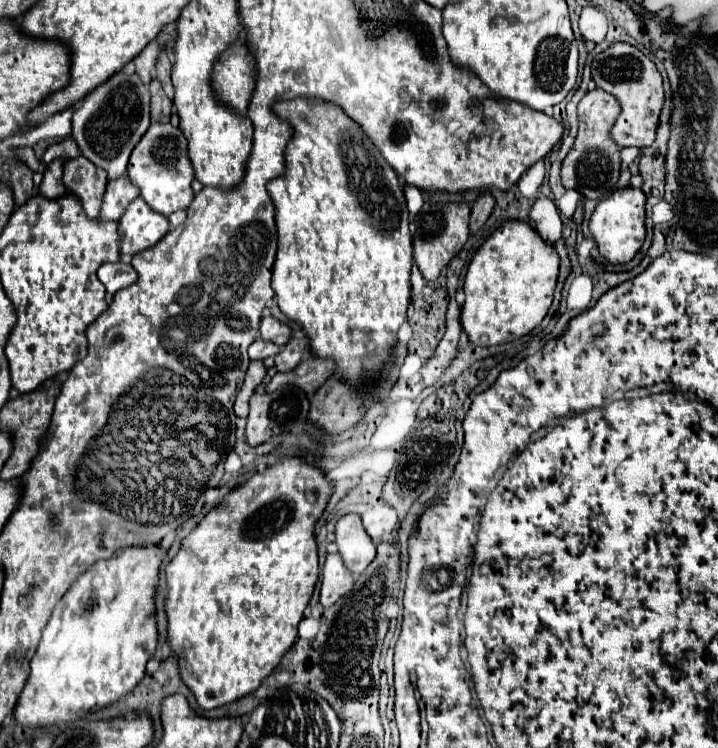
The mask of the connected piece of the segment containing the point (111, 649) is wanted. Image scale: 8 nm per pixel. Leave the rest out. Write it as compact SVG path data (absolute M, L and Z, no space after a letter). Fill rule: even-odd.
M132 545L118 549L110 559L96 561L64 593L42 631L38 651L30 663L30 677L18 697L14 717L26 727L44 727L48 723L66 723L100 709L134 689L144 677L146 661L158 645L156 627L156 591L158 573L164 559L160 545Z

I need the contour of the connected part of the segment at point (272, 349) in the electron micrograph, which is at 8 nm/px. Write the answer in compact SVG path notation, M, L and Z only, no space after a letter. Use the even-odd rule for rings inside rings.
M256 337L256 341L248 349L248 355L254 361L254 359L266 359L268 355L276 355L278 351L280 351L280 347L276 347L276 343L266 341L262 337Z

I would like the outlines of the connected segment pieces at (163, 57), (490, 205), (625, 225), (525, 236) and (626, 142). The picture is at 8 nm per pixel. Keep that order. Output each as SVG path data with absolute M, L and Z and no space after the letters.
M168 49L160 53L158 57L158 63L156 63L156 79L162 83L166 95L172 99L174 97L174 87L172 87L172 81L170 81L170 73L172 73L172 61L168 57Z
M482 193L476 201L474 201L474 207L472 207L472 217L470 217L470 231L476 233L484 223L486 219L490 217L494 209L494 197L490 193Z
M626 187L626 189L614 191L610 197L602 199L598 203L598 207L594 209L592 219L590 219L590 231L598 243L600 255L606 257L610 263L614 263L614 265L628 263L640 251L644 237L646 237L644 205L646 205L646 195L642 193L642 189Z
M524 221L502 223L474 253L464 277L466 303L460 323L468 339L480 347L510 343L530 333L546 317L558 281L560 257L536 229Z
M614 43L606 51L598 53L592 61L592 79L596 85L608 93L612 93L620 105L622 113L612 129L612 137L618 147L648 147L656 139L656 129L660 121L660 111L664 105L664 87L662 75L656 65L634 45L630 43Z

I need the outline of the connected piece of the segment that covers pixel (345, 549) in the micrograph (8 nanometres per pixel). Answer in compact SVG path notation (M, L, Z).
M344 515L336 523L336 545L346 563L346 567L360 575L374 559L374 543L366 533L360 515Z

